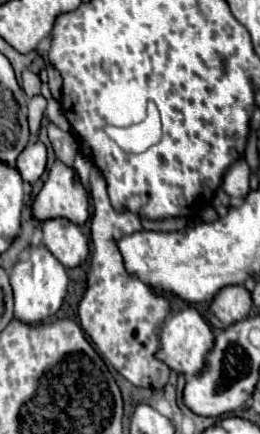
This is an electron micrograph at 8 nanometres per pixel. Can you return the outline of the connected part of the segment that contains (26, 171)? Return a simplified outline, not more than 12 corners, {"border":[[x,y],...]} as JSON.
{"border":[[38,140],[18,156],[18,172],[34,184],[46,170],[46,146]]}

